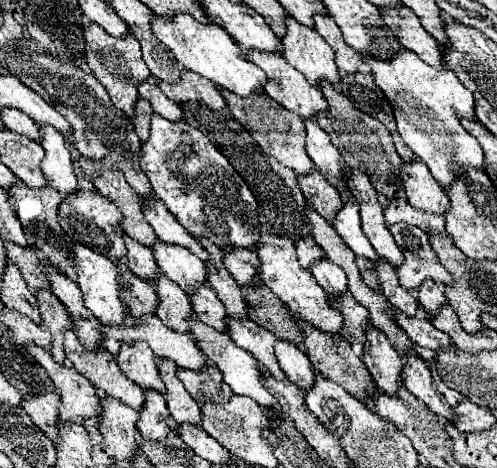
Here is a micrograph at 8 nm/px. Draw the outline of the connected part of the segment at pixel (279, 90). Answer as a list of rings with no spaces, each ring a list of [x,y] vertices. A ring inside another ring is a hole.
[[[247,50],[247,58],[257,64],[269,78],[269,82],[263,86],[263,90],[275,100],[279,102],[283,108],[295,112],[297,116],[301,116],[303,120],[315,120],[317,114],[321,112],[329,112],[329,106],[327,106],[327,100],[323,98],[321,90],[317,86],[309,86],[305,76],[295,70],[291,64],[285,62],[285,58],[281,54],[273,54],[273,52],[259,52],[259,50]]]

